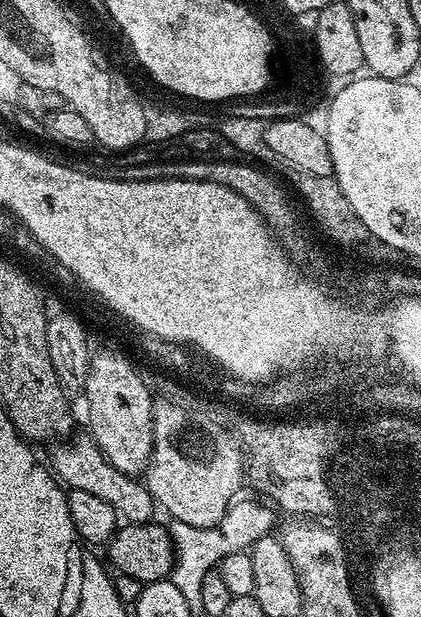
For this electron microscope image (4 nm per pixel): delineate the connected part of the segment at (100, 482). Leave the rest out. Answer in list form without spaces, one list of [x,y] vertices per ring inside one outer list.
[[[91,435],[78,436],[69,439],[67,442],[57,443],[53,447],[57,448],[52,452],[50,468],[58,477],[59,483],[69,489],[87,490],[89,494],[97,495],[104,502],[110,502],[110,506],[114,506],[116,515],[121,521],[130,524],[149,523],[155,517],[152,515],[158,512],[158,505],[148,493],[147,487],[139,479],[127,476],[122,470],[114,467],[105,458],[99,445],[96,444]]]

